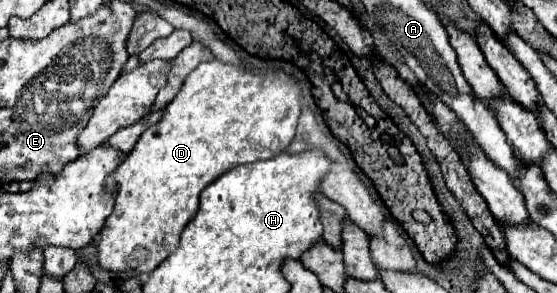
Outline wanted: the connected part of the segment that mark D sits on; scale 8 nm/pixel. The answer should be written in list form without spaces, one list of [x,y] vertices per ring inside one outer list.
[[[220,60],[200,64],[184,82],[174,100],[164,108],[162,118],[142,132],[134,150],[122,160],[122,164],[106,178],[106,188],[118,188],[114,198],[114,212],[106,218],[98,238],[98,264],[108,272],[128,270],[126,260],[138,248],[148,250],[142,272],[152,272],[162,260],[166,260],[180,242],[184,226],[194,218],[198,210],[200,192],[220,178],[224,172],[240,166],[268,160],[288,148],[296,134],[300,116],[302,92],[296,80],[284,72],[264,74],[250,72],[238,66],[224,64]]]

